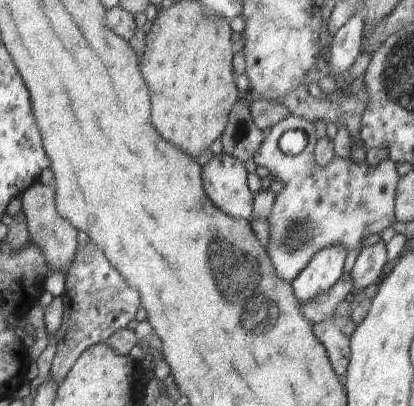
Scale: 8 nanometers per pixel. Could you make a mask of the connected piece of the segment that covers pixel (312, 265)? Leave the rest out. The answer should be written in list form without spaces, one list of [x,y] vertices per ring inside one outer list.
[[[342,245],[320,249],[291,283],[297,299],[304,303],[314,295],[328,291],[344,272],[346,253]]]

